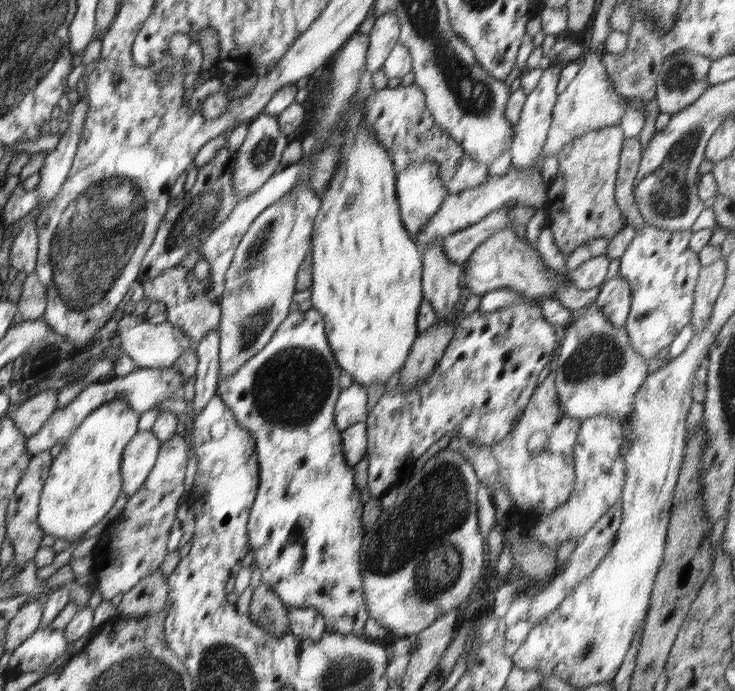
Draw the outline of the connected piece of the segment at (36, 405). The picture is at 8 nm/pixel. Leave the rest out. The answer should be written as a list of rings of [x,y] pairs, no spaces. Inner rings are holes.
[[[48,388],[24,402],[12,412],[12,422],[27,438],[34,437],[57,411],[56,390]]]

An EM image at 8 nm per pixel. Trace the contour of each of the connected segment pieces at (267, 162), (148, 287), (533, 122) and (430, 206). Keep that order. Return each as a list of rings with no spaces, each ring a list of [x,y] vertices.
[[[260,113],[247,128],[247,135],[237,150],[236,166],[232,171],[233,192],[239,201],[254,194],[267,180],[276,173],[280,165],[283,150],[288,146],[287,135],[281,133],[277,115],[268,116]]]
[[[179,264],[166,269],[162,274],[142,282],[144,298],[152,301],[165,302],[167,306],[167,320],[174,326],[181,328],[189,336],[191,344],[196,346],[201,338],[210,330],[217,329],[221,319],[219,303],[214,303],[206,297],[205,284],[199,281],[193,270]]]
[[[553,62],[548,68],[543,70],[540,80],[534,87],[534,90],[527,94],[523,109],[521,110],[521,117],[518,122],[513,125],[513,141],[511,144],[512,167],[518,170],[526,170],[538,164],[540,160],[543,144],[546,142],[546,137],[551,125],[551,116],[553,113],[553,106],[555,105],[557,96],[556,87],[559,81],[560,71],[563,64]]]
[[[420,161],[412,163],[396,175],[396,196],[399,204],[399,211],[404,228],[412,239],[423,230],[426,223],[432,218],[433,214],[439,209],[442,201],[448,194],[446,184],[439,178],[438,171],[440,165],[434,161]]]

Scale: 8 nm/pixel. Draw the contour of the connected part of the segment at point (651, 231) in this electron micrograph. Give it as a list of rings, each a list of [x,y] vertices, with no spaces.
[[[645,225],[636,229],[636,235],[619,258],[619,273],[629,284],[631,290],[630,312],[623,328],[628,333],[630,344],[642,358],[651,359],[658,355],[659,351],[674,340],[674,337],[686,326],[691,319],[691,310],[694,300],[695,284],[702,270],[697,252],[690,250],[689,240],[692,231],[688,230],[662,230],[657,226]]]

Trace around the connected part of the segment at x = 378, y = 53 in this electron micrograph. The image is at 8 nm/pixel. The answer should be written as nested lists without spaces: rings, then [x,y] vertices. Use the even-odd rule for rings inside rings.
[[[388,10],[382,13],[369,33],[369,47],[366,53],[365,70],[368,75],[383,68],[393,46],[399,42],[400,22],[396,13]]]

